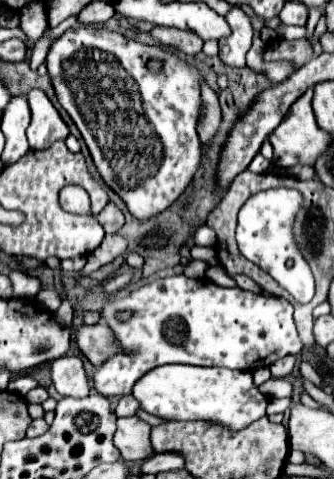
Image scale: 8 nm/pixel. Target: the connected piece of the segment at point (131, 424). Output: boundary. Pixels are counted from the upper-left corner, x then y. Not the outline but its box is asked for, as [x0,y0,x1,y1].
[114,416,154,462]

